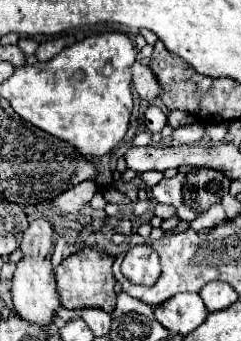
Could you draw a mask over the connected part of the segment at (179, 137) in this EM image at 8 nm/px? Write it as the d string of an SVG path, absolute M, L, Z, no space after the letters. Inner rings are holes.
M196 121L193 125L173 129L171 137L180 144L196 144L205 133L205 127Z

